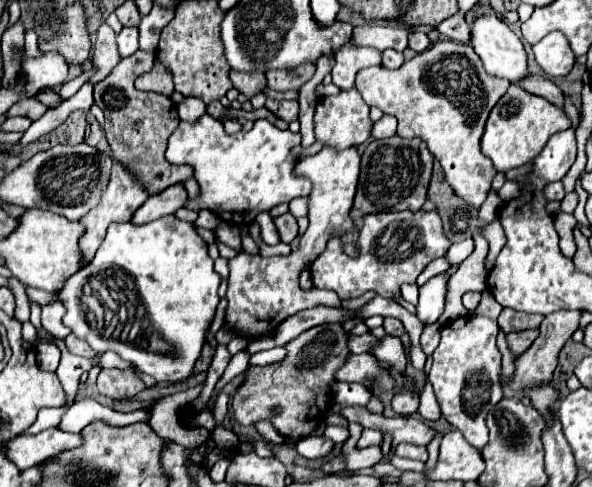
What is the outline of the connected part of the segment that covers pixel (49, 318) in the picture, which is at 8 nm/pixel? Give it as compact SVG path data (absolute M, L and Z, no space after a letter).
M53 301L41 307L41 323L57 339L65 339L71 333L71 329L67 329L61 323L61 319L63 319L63 305L59 301Z

